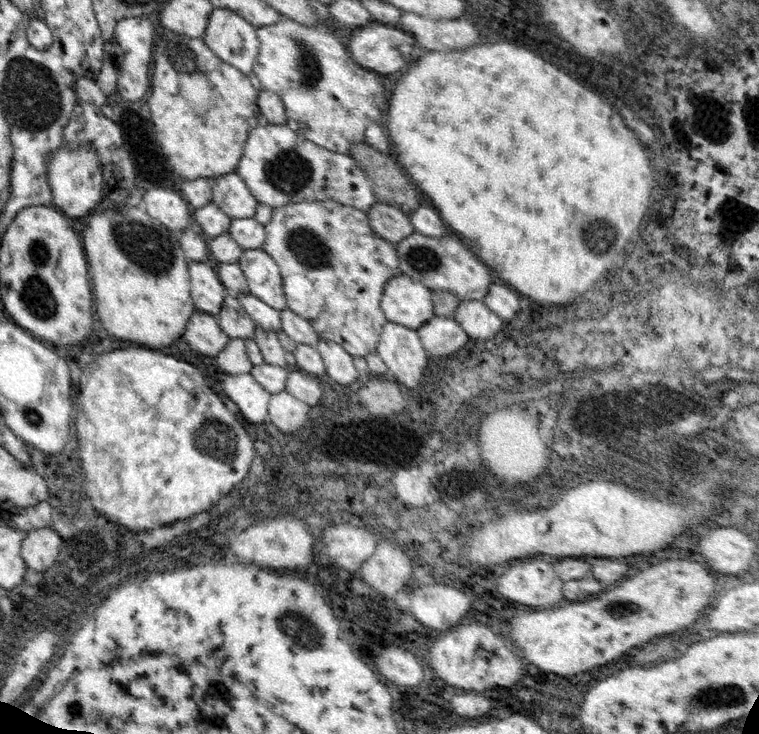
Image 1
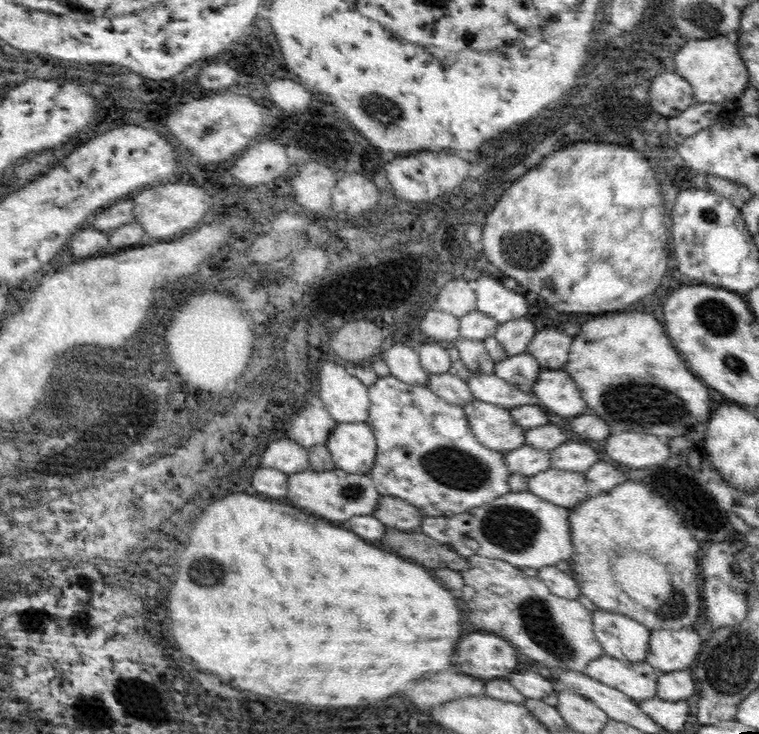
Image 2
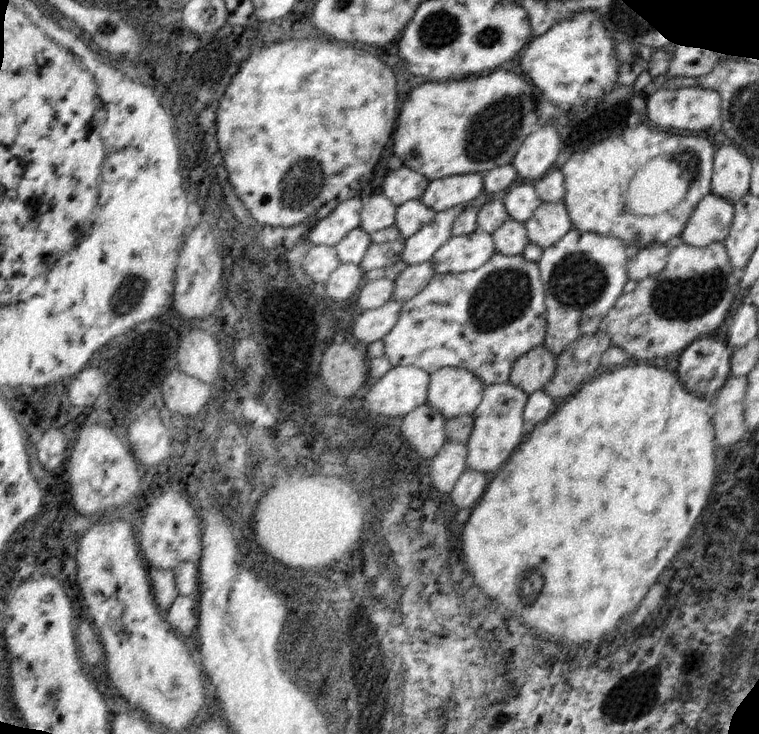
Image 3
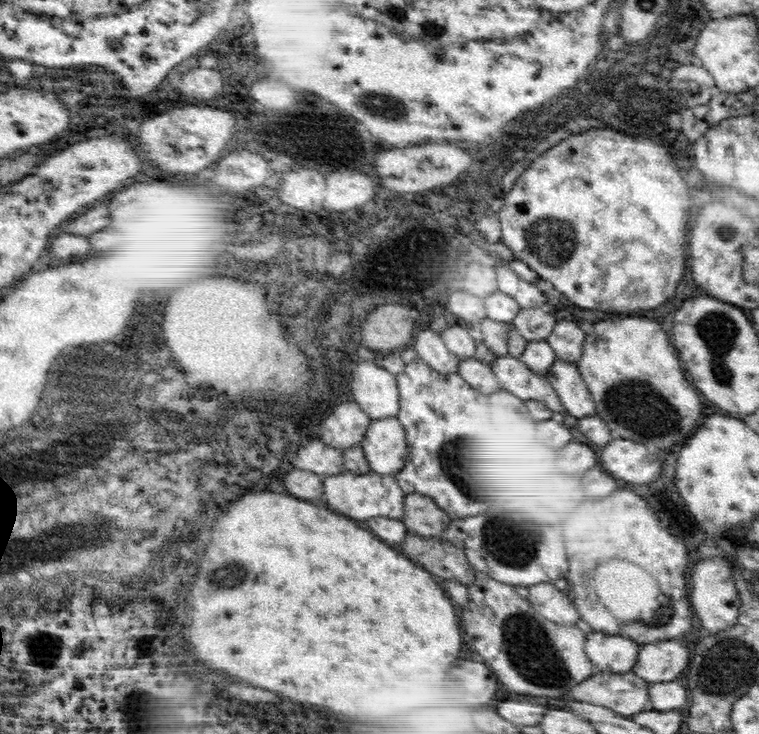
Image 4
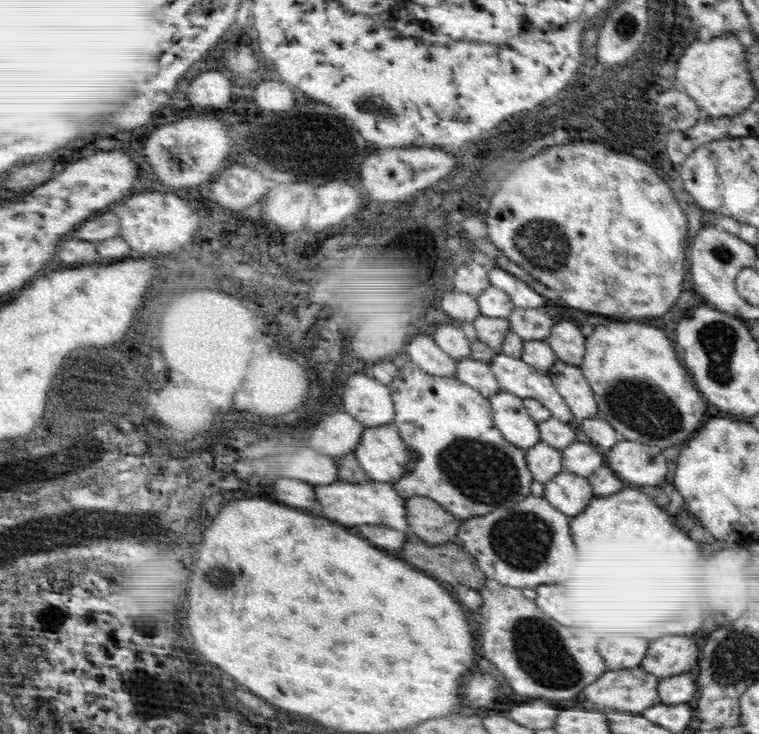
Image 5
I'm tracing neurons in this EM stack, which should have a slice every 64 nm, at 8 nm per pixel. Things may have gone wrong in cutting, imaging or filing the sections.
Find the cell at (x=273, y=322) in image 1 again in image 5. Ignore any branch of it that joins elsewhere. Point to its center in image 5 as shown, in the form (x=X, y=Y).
(x=517, y=377)

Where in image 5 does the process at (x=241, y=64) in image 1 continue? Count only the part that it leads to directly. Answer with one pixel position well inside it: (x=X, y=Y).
(x=621, y=651)

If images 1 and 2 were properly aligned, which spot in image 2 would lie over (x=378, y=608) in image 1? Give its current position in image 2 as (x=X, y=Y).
(x=321, y=141)

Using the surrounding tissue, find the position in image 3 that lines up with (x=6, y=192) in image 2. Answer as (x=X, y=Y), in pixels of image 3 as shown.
(x=108, y=673)

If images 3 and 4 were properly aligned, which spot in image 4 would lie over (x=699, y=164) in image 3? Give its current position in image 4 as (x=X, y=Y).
(x=659, y=627)

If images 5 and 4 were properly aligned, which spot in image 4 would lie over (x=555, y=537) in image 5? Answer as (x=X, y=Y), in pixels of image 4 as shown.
(x=547, y=536)

